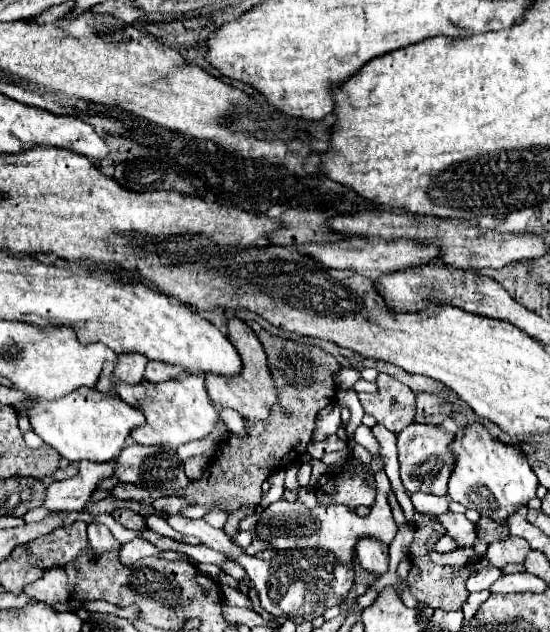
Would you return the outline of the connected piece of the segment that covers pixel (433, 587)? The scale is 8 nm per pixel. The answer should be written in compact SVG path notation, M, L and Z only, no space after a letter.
M436 521L436 523L430 523L426 525L424 529L418 529L416 531L416 537L414 537L414 543L410 547L410 559L418 565L420 569L420 579L416 583L410 585L410 593L412 597L416 597L420 603L426 603L434 609L446 609L446 611L452 611L452 609L462 609L466 597L468 597L468 591L466 591L466 579L468 579L468 573L466 571L460 571L456 577L452 577L452 573L456 569L452 567L440 567L440 565L434 565L430 559L428 559L428 553L432 549L426 549L426 541L432 533L444 533L444 527Z

